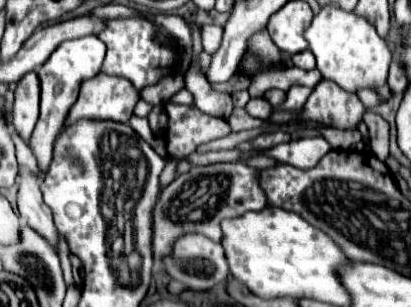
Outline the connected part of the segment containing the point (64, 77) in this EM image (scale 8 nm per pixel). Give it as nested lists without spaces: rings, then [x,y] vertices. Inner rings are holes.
[[[86,35],[80,39],[64,41],[58,45],[58,49],[50,55],[50,59],[40,67],[38,79],[40,79],[40,119],[34,129],[34,139],[30,139],[32,153],[36,155],[40,169],[46,171],[50,161],[52,161],[52,149],[54,149],[54,139],[60,133],[62,119],[66,119],[70,107],[78,99],[78,91],[82,81],[94,77],[100,73],[102,61],[106,55],[106,45],[96,37],[96,35]]]

